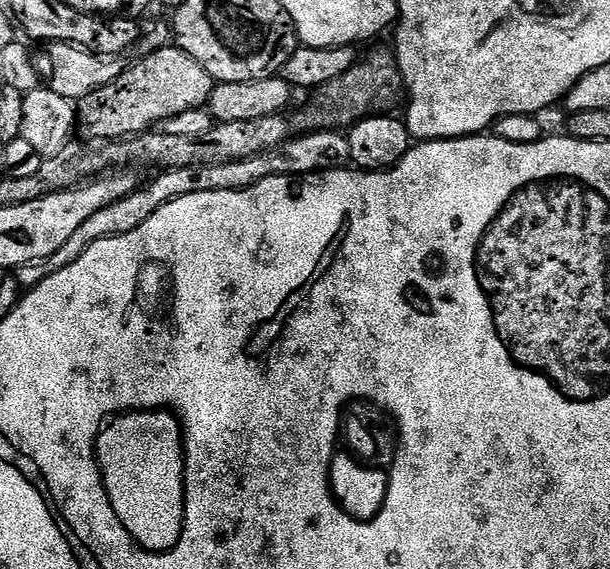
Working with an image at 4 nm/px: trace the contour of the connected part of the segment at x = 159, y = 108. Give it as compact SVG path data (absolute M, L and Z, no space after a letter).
M155 47L150 50L148 57L140 59L136 65L128 64L124 68L122 75L113 79L105 87L85 95L82 101L77 105L77 129L84 138L87 139L126 139L134 137L137 133L146 133L162 126L165 119L181 115L181 111L190 109L204 108L210 102L211 93L215 89L217 82L185 51L177 47L163 49L164 47Z

